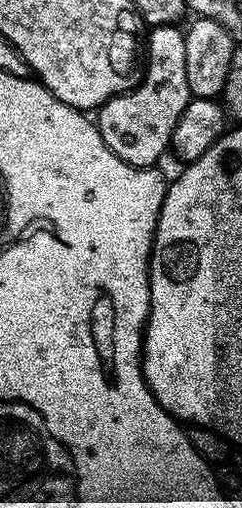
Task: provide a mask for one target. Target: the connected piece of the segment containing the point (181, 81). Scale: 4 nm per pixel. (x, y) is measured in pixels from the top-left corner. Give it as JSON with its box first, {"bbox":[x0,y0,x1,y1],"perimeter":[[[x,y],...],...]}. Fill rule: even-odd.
{"bbox":[97,26,192,167],"perimeter":[[[182,26],[152,27],[145,39],[145,70],[142,72],[139,83],[132,91],[126,91],[123,95],[114,95],[112,99],[98,108],[97,126],[105,145],[121,161],[125,161],[134,167],[155,167],[164,155],[168,154],[173,137],[173,129],[177,126],[177,117],[185,109],[185,105],[191,100],[192,93],[189,89],[189,77],[185,77],[185,31]],[[137,125],[151,125],[151,139],[149,131]]]}

